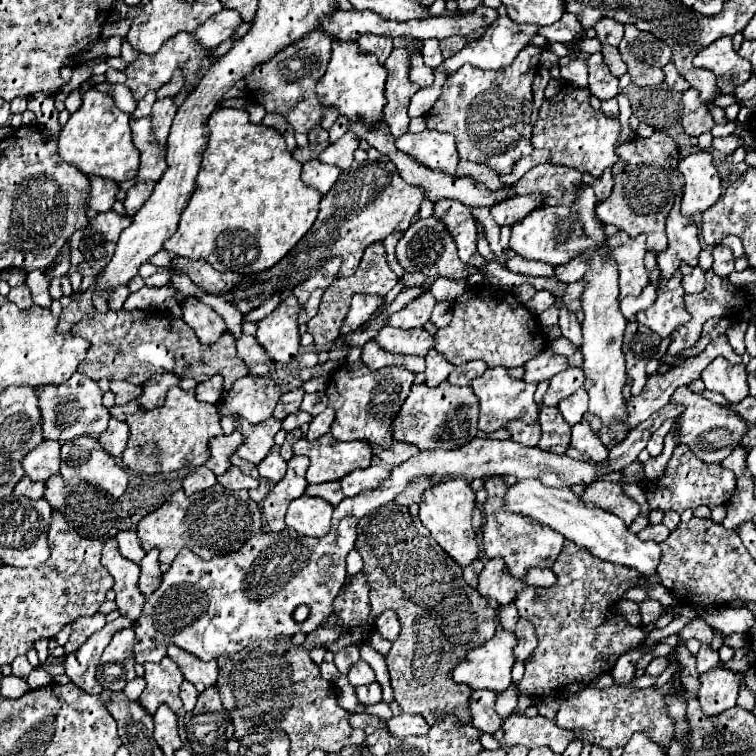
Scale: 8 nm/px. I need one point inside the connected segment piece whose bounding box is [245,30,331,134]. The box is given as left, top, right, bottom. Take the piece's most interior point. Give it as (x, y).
(285, 84)

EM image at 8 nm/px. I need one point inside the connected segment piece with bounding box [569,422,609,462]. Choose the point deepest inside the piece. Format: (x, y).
(583, 439)

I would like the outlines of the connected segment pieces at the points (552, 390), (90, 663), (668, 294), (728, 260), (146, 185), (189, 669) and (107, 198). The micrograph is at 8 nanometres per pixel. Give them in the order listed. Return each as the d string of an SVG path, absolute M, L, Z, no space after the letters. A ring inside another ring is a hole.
M567 368L567 370L559 372L557 376L551 378L551 384L549 384L549 390L545 392L543 404L557 406L561 400L565 400L573 392L577 392L583 386L583 382L585 382L585 376L583 376L581 368Z
M119 616L117 620L107 622L105 628L95 632L77 652L65 658L65 674L71 678L73 684L81 686L89 694L99 694L103 690L101 684L95 680L95 668L99 664L103 648L111 642L111 636L121 628L133 628L133 620L125 620L125 616Z
M679 270L669 280L661 278L661 282L657 286L655 304L651 308L639 312L637 322L645 324L647 328L657 332L661 338L669 336L671 332L675 332L675 328L679 328L681 324L685 324L691 318L689 312L685 310L683 294L685 292L681 288L681 272Z
M717 244L713 248L713 266L711 270L717 274L717 276L729 276L733 272L733 264L735 264L735 258L733 258L733 252L723 246L723 244Z
M141 180L133 188L129 188L127 198L125 198L125 210L129 216L133 216L143 206L143 202L149 198L153 186L155 186L153 180Z
M169 646L167 656L169 656L173 662L179 664L179 668L183 670L185 680L189 680L189 682L197 688L197 692L203 692L205 688L215 686L217 674L219 674L217 662L203 662L203 660L199 660L197 656L187 654L187 652L183 652L183 650L177 648L177 646Z
M99 176L89 178L91 180L91 198L89 198L89 208L95 212L109 212L111 206L117 200L119 186L113 180L105 180Z

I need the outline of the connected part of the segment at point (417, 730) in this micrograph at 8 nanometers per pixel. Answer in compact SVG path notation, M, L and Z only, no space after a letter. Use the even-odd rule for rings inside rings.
M401 714L401 716L393 716L387 722L387 728L391 736L407 738L413 734L425 734L429 730L429 724L417 714Z

